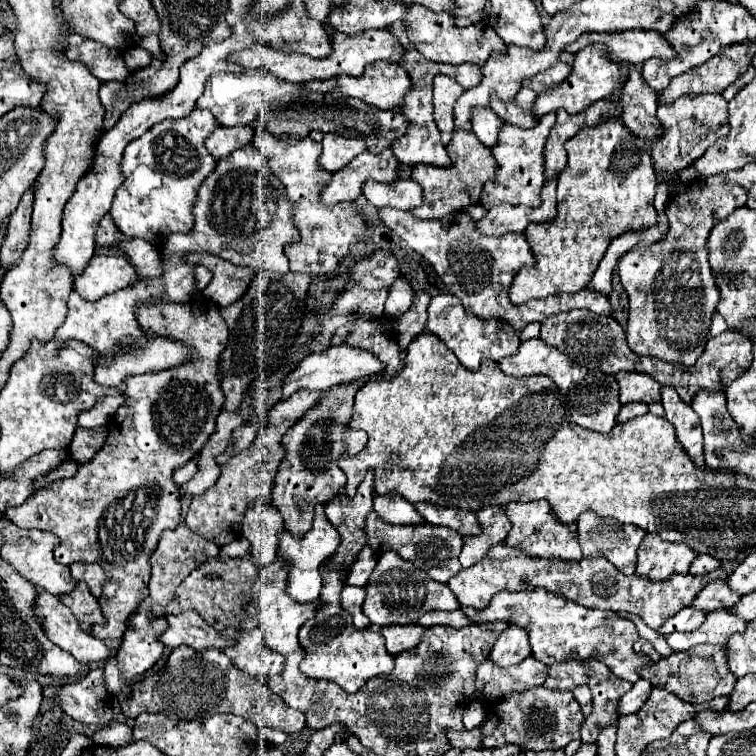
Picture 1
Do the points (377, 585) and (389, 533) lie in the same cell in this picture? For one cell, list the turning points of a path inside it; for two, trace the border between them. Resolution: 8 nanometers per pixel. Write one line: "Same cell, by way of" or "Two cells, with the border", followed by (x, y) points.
Two cells, with the border (377, 555), (382, 554), (383, 551), (398, 551), (402, 558), (412, 561), (414, 566), (424, 569), (430, 575), (430, 578), (447, 584)

